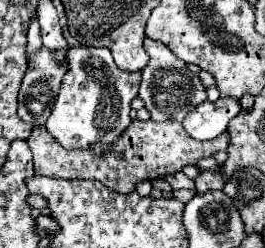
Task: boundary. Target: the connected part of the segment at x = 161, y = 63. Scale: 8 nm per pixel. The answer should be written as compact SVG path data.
M150 37L144 39L144 49L150 55L148 65L142 69L142 83L140 83L140 97L146 103L146 109L152 115L152 121L182 121L190 109L206 101L206 89L200 83L198 75L186 69L186 63L180 61L166 45L154 41Z

